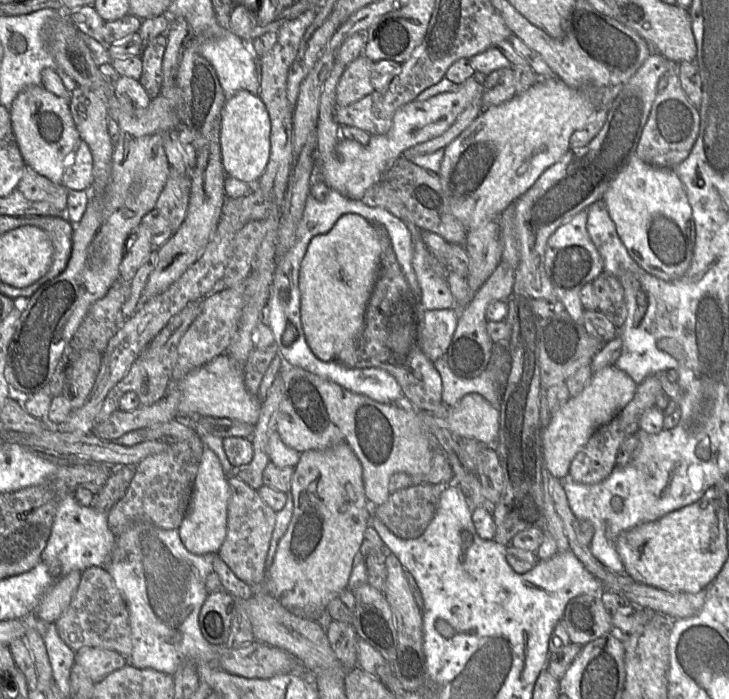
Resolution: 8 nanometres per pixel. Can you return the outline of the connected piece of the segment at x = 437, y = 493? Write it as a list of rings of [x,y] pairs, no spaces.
[[[428,483],[399,489],[385,503],[372,507],[372,515],[400,538],[418,538],[432,521],[447,486]]]

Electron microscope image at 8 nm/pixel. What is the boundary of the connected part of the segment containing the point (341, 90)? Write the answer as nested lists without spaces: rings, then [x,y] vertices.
[[[362,54],[345,67],[337,84],[337,107],[348,106],[375,91],[371,84],[373,65],[374,62]]]

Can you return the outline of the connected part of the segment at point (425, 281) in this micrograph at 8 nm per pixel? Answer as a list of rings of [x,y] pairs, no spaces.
[[[415,237],[412,266],[421,290],[421,305],[426,310],[451,309],[454,296],[445,278],[438,276],[427,263],[426,247],[420,237]]]

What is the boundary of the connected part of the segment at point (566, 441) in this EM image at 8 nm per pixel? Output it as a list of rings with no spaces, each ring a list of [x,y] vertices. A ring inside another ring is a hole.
[[[608,365],[594,372],[591,381],[584,390],[579,395],[570,397],[562,407],[553,413],[548,426],[542,431],[543,459],[548,472],[558,479],[566,477],[575,455],[597,429],[610,422],[633,399],[637,387],[638,384],[626,372],[615,365]]]

